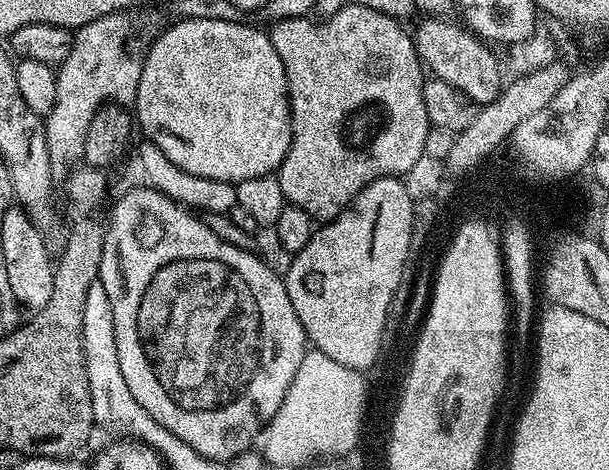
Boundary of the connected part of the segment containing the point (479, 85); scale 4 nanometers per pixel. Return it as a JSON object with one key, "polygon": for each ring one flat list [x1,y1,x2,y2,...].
{"polygon":[[423,16,420,19,413,29,415,50,420,62,434,77,445,80,445,84,453,84,453,88,461,88,461,92,477,104,489,103,502,93,505,79,494,52,490,50,492,47,484,39,466,25,450,22,452,19,447,16]]}

